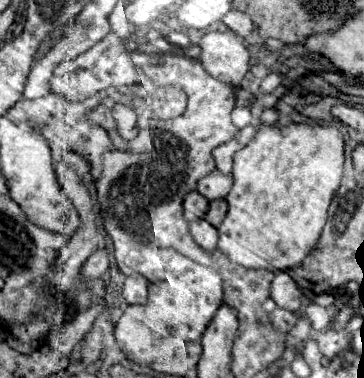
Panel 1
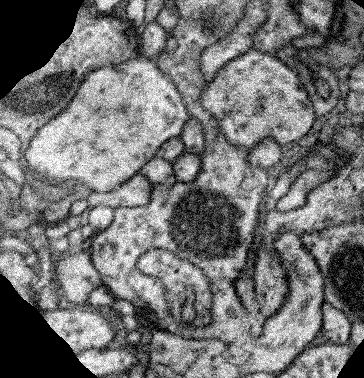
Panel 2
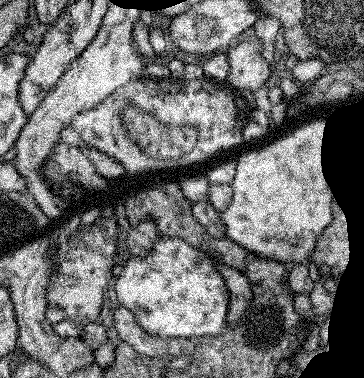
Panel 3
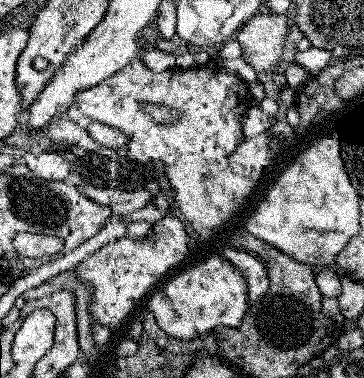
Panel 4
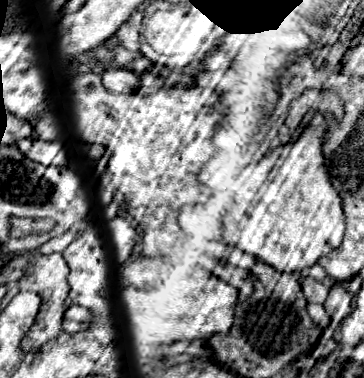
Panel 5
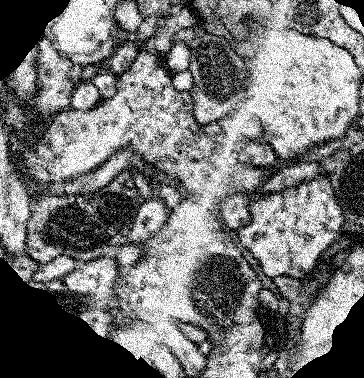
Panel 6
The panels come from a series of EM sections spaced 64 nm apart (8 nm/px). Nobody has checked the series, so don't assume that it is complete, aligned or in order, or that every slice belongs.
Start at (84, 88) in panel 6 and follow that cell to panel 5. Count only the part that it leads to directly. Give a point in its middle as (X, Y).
(121, 81)

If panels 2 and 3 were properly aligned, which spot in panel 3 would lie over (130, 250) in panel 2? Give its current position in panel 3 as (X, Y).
(215, 127)

